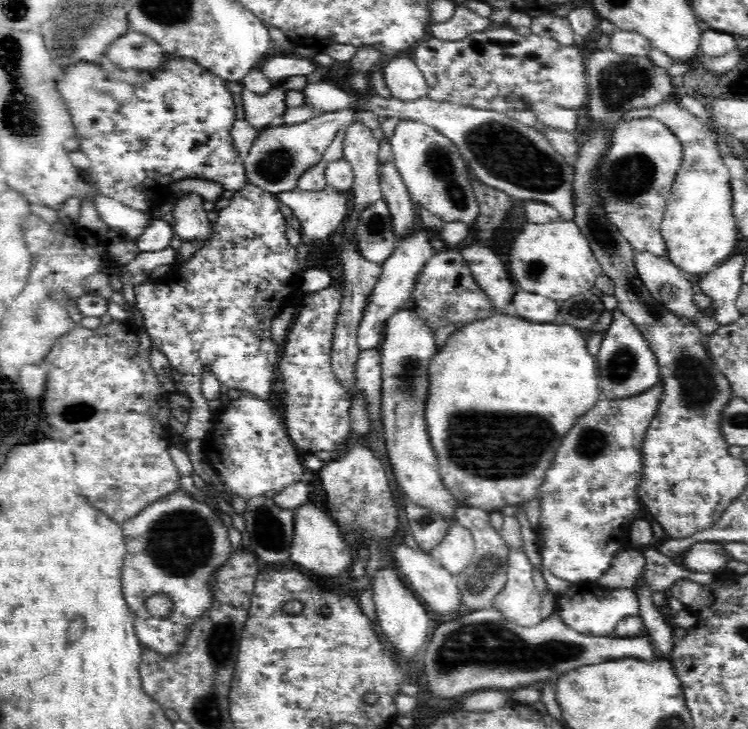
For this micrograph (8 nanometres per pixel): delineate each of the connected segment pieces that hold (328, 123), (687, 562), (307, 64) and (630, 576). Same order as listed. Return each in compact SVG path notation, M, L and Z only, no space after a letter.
M343 108L334 112L320 112L312 120L295 125L265 127L243 160L247 182L275 194L298 190L298 178L322 160L322 154L326 152L338 130L343 126L348 128L357 121L364 123L371 130L376 130L381 128L382 119L370 110L356 112L355 109Z
M697 542L678 560L683 567L696 572L713 572L725 570L732 558L724 550L722 543Z
M282 55L264 61L261 72L264 73L272 88L275 88L288 77L306 77L313 72L318 72L319 68L320 66L311 60Z
M631 547L622 548L612 559L610 568L597 578L598 584L609 588L634 588L637 580L644 576L646 559Z

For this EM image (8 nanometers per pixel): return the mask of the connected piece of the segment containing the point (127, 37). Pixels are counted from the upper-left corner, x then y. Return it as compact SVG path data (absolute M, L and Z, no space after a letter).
M132 30L110 44L106 58L109 65L122 71L150 71L167 66L163 46L152 37Z

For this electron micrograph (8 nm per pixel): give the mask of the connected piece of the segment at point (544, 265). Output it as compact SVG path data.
M562 218L550 224L527 222L514 237L508 264L512 281L522 290L536 295L546 294L555 301L584 294L595 286L596 278L603 275L601 264L596 260L589 240L581 228L574 220Z

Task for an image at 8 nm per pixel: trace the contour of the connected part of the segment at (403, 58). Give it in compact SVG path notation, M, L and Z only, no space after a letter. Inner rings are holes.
M399 54L389 61L383 72L392 96L403 101L426 97L428 83L422 71L406 54Z

